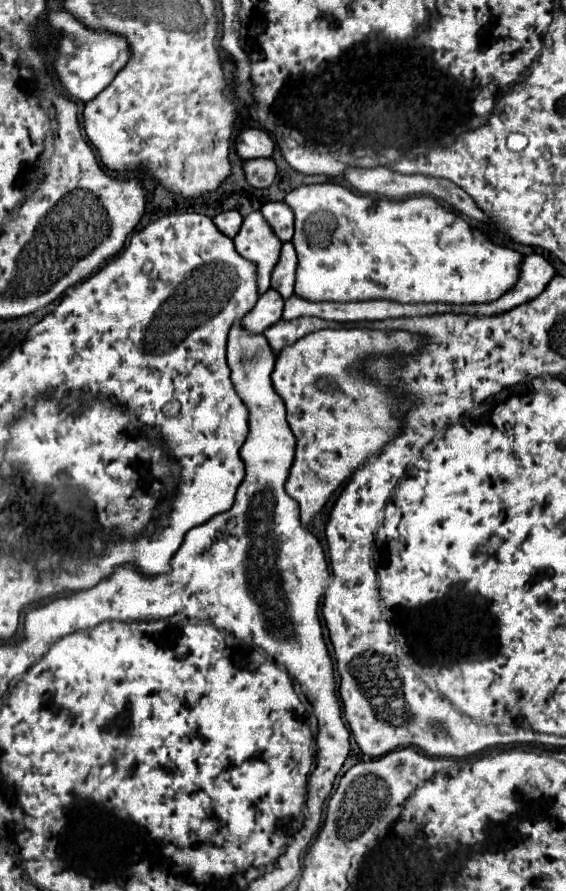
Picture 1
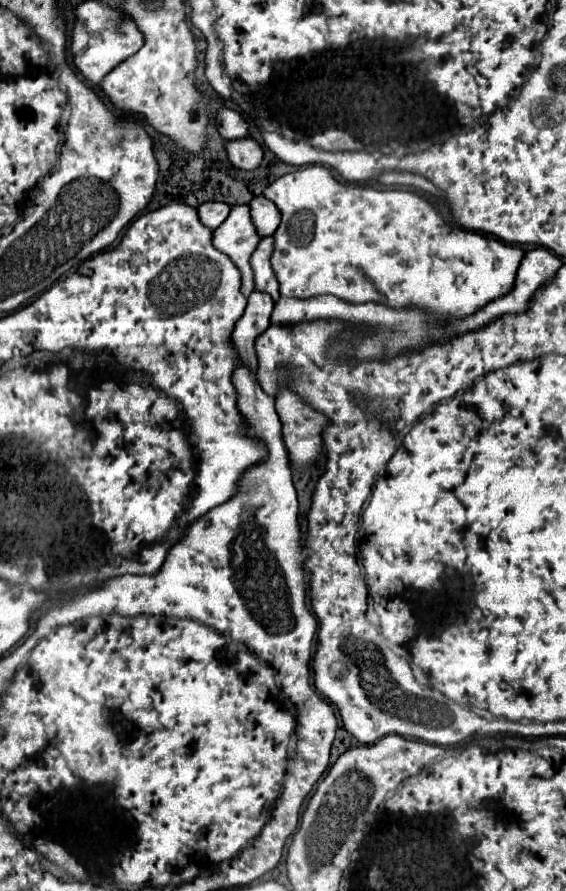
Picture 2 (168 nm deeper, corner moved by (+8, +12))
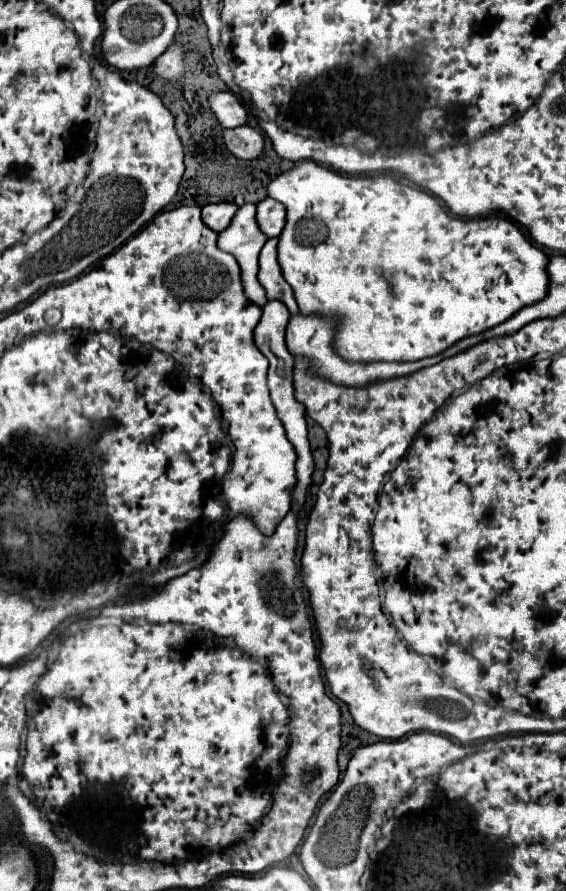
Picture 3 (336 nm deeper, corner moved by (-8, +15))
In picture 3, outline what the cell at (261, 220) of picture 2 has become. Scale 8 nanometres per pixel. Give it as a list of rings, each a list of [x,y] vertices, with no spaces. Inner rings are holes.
[[[266,197],[256,205],[256,223],[266,237],[278,237],[284,227],[284,221],[286,221],[284,205],[280,205],[278,201]]]

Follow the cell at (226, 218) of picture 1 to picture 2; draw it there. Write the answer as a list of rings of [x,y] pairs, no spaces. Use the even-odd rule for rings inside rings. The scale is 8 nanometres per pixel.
[[[204,202],[198,206],[198,216],[200,220],[210,226],[210,228],[218,228],[230,214],[230,206],[224,202]]]

